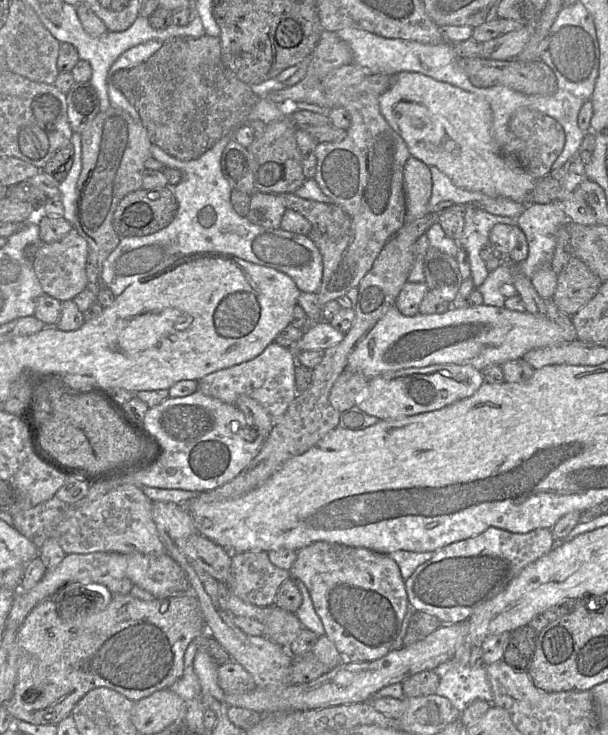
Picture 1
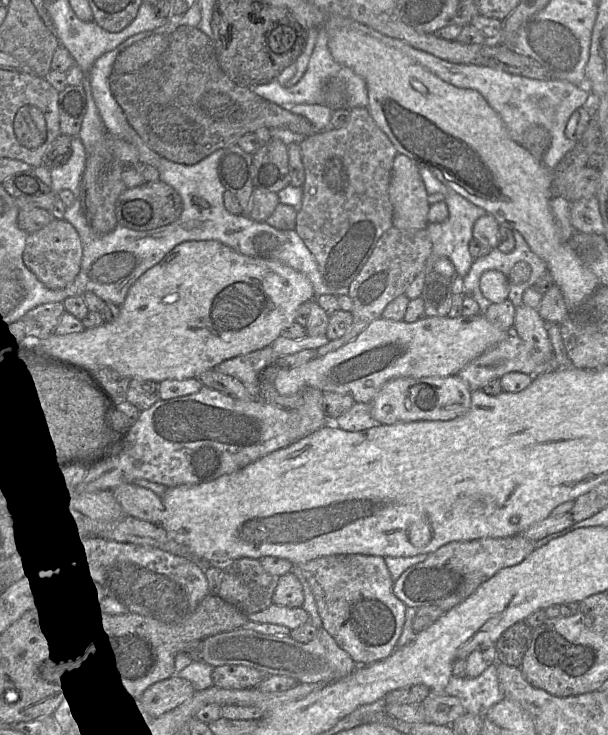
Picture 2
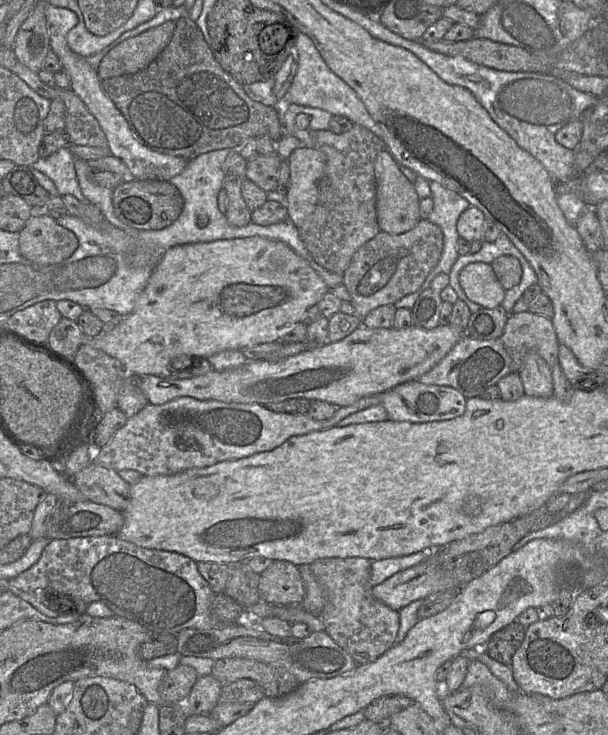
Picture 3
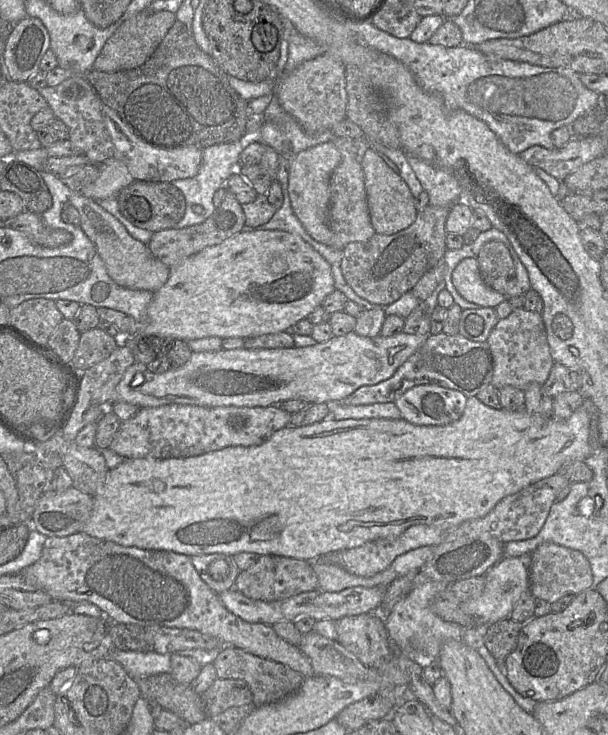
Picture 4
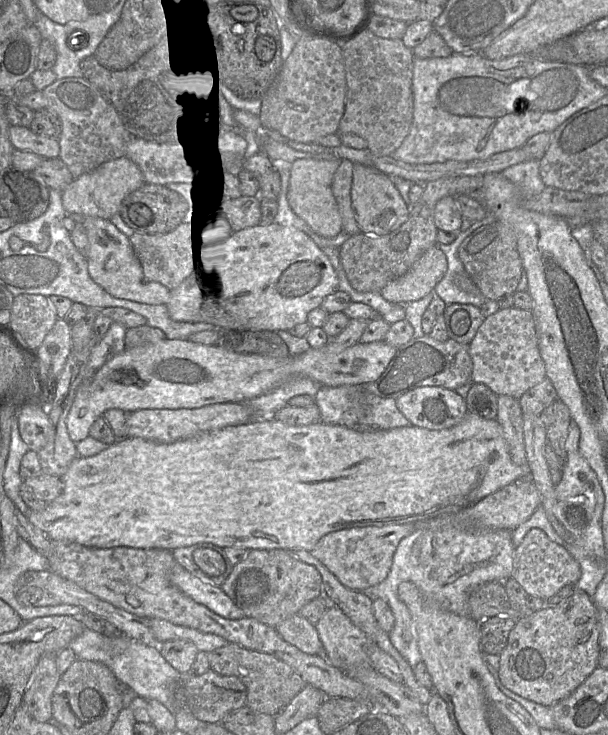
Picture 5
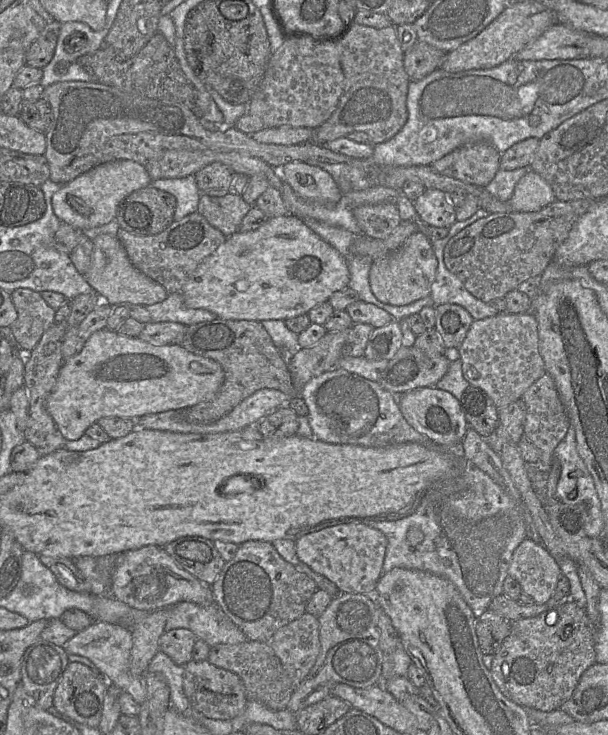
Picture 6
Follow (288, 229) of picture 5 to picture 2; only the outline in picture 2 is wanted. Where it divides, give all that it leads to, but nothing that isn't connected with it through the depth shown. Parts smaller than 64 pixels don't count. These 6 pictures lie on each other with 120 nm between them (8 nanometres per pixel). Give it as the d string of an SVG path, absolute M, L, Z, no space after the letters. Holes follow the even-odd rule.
M216 240L186 241L176 245L159 263L148 269L133 282L123 303L119 306L119 314L114 321L104 322L102 325L91 329L85 328L84 331L78 333L66 335L51 333L42 340L29 338L24 345L27 345L29 350L34 354L70 362L73 365L91 371L94 375L93 371L97 371L100 368L111 368L129 379L147 380L156 383L163 380L197 378L201 373L212 369L224 360L271 345L280 336L282 330L295 322L298 307L312 299L315 299L315 293L311 282L304 274L290 266L279 261L265 260L240 254Z

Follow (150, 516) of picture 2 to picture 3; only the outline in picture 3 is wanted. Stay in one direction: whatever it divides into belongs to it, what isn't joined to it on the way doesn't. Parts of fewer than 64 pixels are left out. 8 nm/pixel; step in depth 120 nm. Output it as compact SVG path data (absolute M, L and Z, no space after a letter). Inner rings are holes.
M90 462L71 480L89 501L121 512L129 504L131 486L113 469Z

